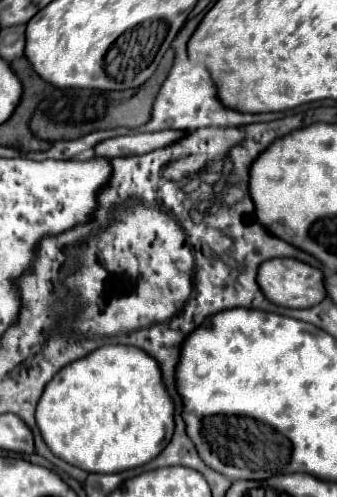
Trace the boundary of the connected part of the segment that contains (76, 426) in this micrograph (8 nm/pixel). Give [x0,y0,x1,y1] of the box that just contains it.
[36,345,174,473]

